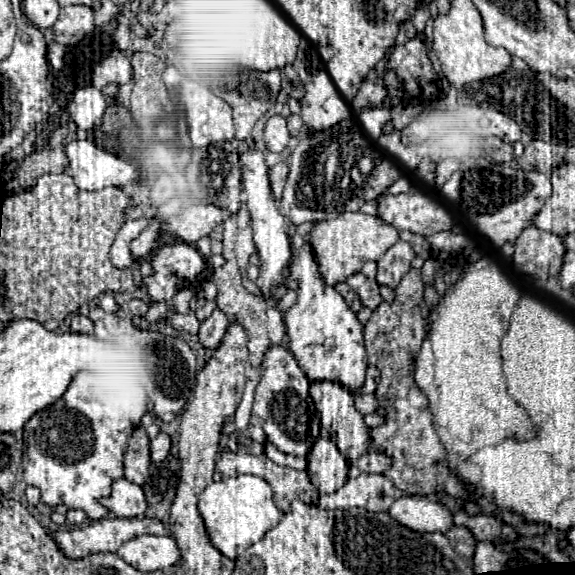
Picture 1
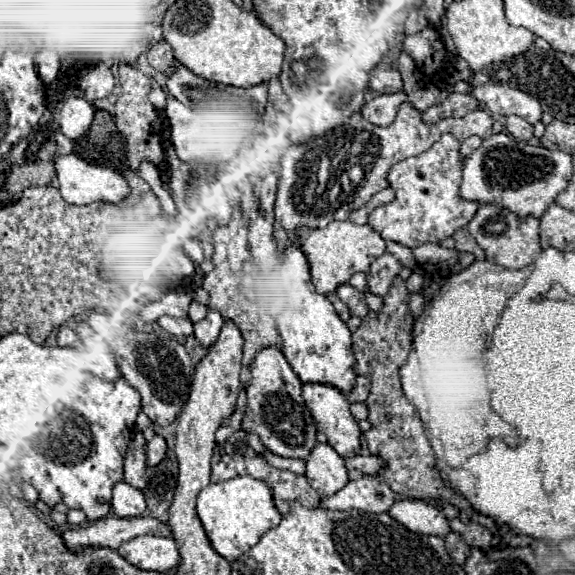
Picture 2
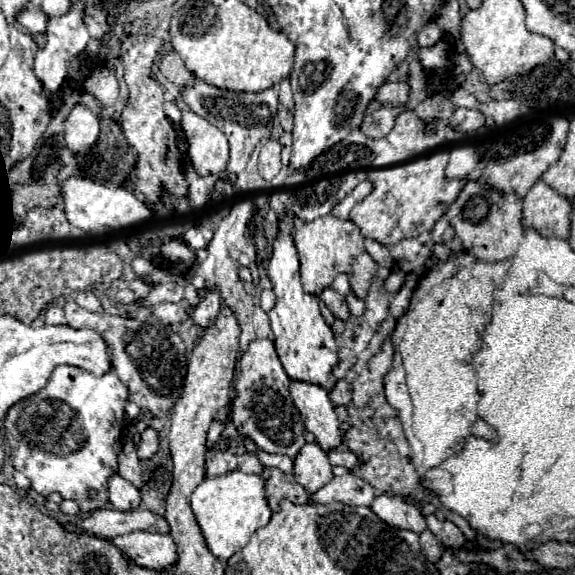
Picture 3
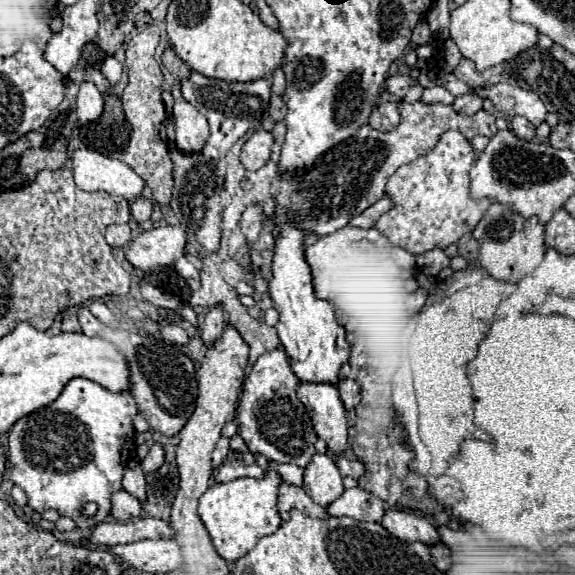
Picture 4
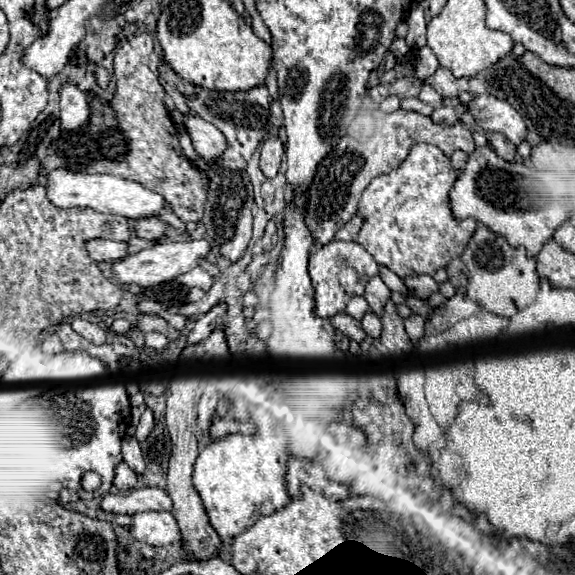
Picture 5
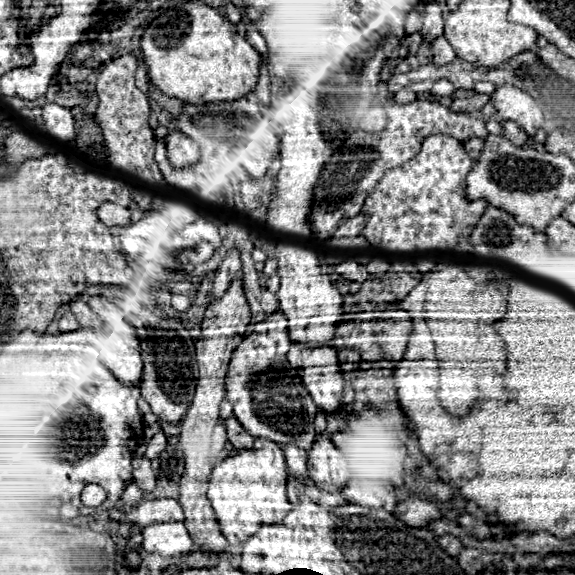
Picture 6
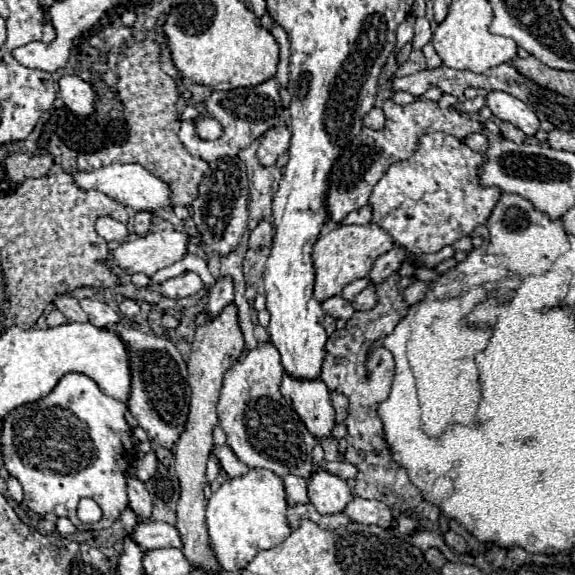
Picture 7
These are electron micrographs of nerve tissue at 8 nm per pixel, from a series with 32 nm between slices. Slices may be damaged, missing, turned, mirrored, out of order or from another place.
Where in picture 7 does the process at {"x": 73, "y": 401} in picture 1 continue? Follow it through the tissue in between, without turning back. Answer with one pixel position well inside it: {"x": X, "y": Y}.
{"x": 76, "y": 445}

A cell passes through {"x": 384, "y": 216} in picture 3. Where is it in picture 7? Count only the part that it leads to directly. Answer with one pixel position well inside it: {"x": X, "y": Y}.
{"x": 429, "y": 202}

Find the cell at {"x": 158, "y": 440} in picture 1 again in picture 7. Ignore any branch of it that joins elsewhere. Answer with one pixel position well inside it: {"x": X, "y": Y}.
{"x": 146, "y": 467}

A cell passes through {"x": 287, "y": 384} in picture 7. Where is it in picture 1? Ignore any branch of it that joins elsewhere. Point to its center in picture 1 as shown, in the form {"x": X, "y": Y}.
{"x": 336, "y": 408}

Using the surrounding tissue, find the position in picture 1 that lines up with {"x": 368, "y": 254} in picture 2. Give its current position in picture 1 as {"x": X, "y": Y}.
{"x": 380, "y": 243}

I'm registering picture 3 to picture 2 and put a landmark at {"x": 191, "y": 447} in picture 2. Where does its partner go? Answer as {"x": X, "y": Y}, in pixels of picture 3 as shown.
{"x": 185, "y": 441}

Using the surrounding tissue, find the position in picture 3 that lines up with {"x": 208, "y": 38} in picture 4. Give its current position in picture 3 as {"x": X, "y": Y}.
{"x": 215, "y": 48}

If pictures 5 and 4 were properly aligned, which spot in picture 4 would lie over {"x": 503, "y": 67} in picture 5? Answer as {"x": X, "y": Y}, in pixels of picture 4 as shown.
{"x": 528, "y": 57}

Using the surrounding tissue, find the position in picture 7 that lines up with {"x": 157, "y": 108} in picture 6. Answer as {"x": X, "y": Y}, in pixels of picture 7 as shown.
{"x": 182, "y": 91}

